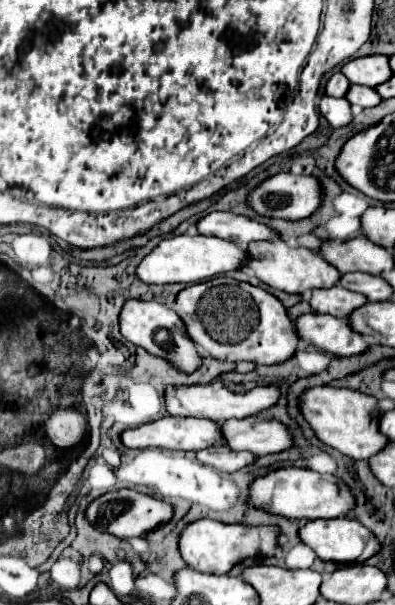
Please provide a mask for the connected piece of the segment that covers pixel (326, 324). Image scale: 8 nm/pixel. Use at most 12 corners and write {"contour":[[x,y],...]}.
{"contour":[[327,314],[293,320],[301,342],[333,356],[367,350],[347,322]]}

